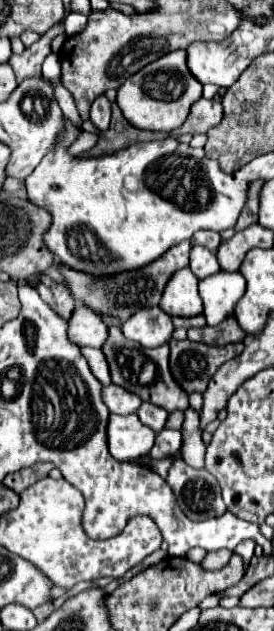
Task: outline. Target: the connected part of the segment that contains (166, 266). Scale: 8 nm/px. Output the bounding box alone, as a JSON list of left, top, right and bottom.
[57,240,191,322]

